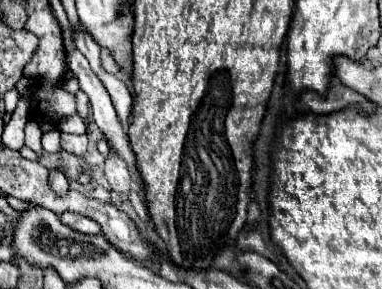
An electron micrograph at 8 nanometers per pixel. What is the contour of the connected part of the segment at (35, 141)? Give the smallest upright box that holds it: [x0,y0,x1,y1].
[25,121,43,157]

